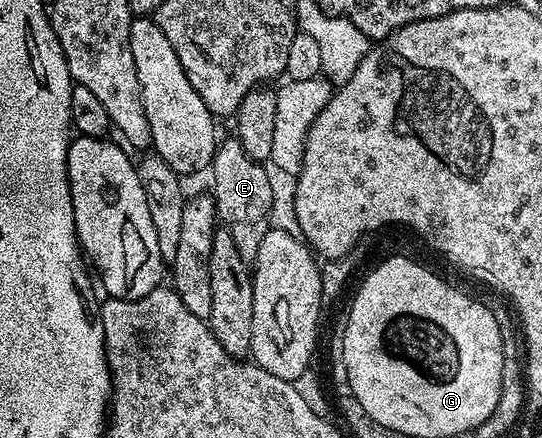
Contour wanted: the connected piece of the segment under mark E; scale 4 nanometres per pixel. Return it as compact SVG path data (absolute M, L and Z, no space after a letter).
M230 138L214 149L212 173L214 172L214 211L221 227L232 234L232 242L236 242L236 250L243 259L253 262L260 250L260 242L264 234L271 228L270 211L273 202L273 184L268 182L263 165L257 160L248 158L237 138Z

